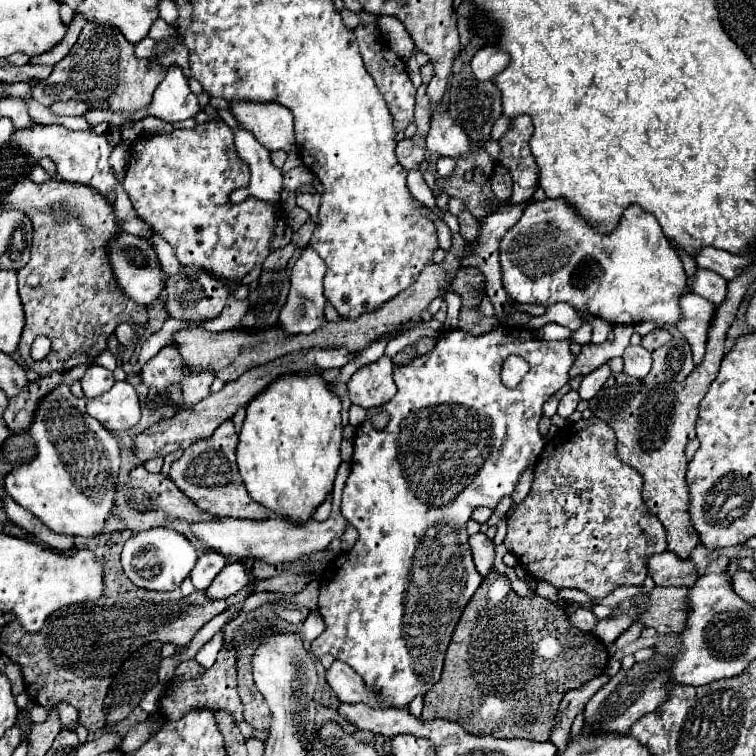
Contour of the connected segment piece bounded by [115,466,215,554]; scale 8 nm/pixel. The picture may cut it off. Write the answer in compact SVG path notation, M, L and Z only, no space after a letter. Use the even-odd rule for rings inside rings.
M137 466L127 476L125 484L117 486L115 496L117 496L115 512L119 512L121 520L127 526L133 526L133 532L135 530L149 530L149 528L157 528L157 526L175 528L197 548L199 554L207 552L207 546L203 546L203 542L199 542L199 538L195 538L191 534L191 522L209 522L215 516L199 510L195 506L195 502L191 502L165 474L151 474L143 466Z

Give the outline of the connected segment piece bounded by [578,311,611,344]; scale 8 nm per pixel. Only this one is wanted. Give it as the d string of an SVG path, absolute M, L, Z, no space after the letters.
M578 311L586 323L591 324L593 326L593 344L601 344L601 342L605 342L607 340L607 334L611 332L611 324L609 322L605 322L605 320L601 320L601 318L593 318L593 316Z

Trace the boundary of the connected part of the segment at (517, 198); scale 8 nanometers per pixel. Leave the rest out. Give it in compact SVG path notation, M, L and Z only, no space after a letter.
M513 174L513 178L515 178L515 184L513 184L513 196L511 196L511 202L513 202L513 204L527 204L527 202L531 202L535 190L533 190L533 188L531 188L531 190L521 188L521 186L517 184L517 174Z

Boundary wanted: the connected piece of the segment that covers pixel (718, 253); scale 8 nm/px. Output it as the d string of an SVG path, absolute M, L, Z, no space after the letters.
M701 248L695 262L699 268L713 270L729 282L731 278L737 278L743 272L743 268L751 264L751 256L735 256L719 248Z

